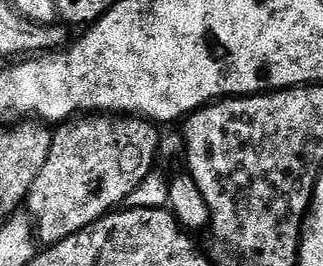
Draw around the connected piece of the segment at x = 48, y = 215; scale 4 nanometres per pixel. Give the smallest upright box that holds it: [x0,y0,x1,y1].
[26,115,160,246]

